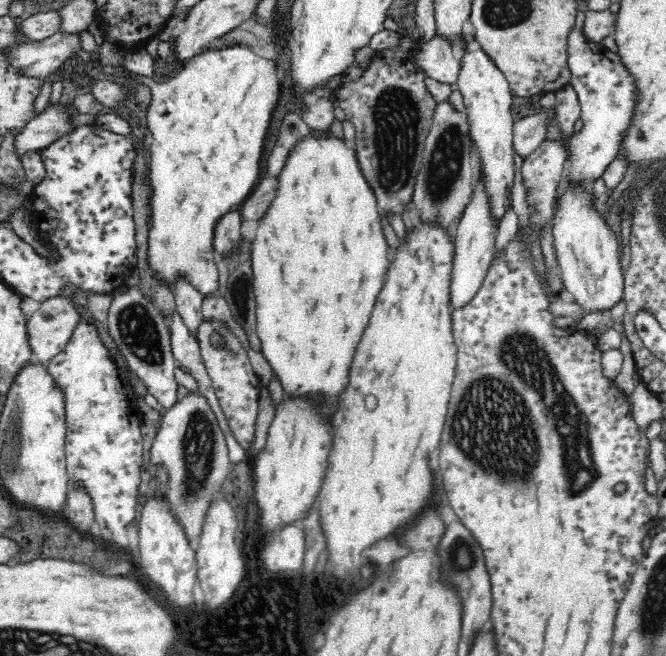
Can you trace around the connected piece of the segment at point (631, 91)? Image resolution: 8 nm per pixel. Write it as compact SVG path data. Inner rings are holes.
M578 28L568 36L568 68L572 75L570 84L576 89L580 101L583 122L580 132L569 138L568 181L592 184L604 174L608 164L620 155L639 108L640 87L634 73L620 59L618 52L611 52L602 43L588 40Z

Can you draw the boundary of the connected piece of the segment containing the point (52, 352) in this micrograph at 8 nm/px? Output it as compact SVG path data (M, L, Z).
M60 295L42 302L28 321L28 341L34 359L47 364L70 342L80 324L77 298Z

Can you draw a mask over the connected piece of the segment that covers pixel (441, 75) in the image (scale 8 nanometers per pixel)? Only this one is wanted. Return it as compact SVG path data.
M436 33L428 42L420 45L416 62L426 76L444 83L456 84L460 57L454 50L452 39Z

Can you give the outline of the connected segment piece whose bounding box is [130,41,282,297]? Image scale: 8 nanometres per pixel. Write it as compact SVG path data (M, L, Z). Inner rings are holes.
M236 41L232 44L220 45L219 47L206 48L200 50L197 55L192 55L189 59L182 62L182 70L176 75L172 75L170 80L162 80L156 82L154 78L148 77L148 74L132 74L130 77L134 83L141 83L147 85L151 90L151 103L147 109L147 126L151 132L153 141L149 144L150 151L150 185L152 185L152 225L150 232L149 254L150 265L154 269L155 274L159 274L161 280L169 282L174 286L174 280L178 276L186 276L189 282L198 289L205 297L220 294L221 281L219 278L219 270L213 259L213 234L216 226L216 221L224 214L231 211L232 206L241 205L243 200L254 190L260 180L260 158L262 158L262 150L264 150L264 140L266 140L266 132L270 123L272 110L278 106L280 94L282 94L282 84L278 80L278 68L274 58L263 57L256 53L254 49L248 45L242 45Z

